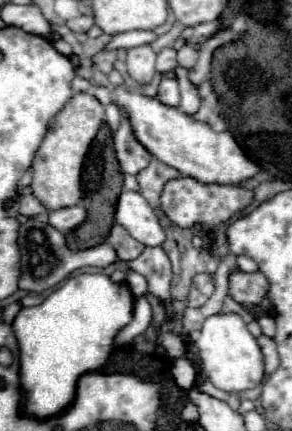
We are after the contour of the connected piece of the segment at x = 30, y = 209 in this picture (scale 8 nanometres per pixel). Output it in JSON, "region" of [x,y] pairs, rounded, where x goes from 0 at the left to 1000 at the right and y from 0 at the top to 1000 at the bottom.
{"region":[[[75,455],[68,464],[68,497],[82,501],[123,501],[123,497],[144,497],[144,492],[164,492],[164,483],[116,455]]]}

